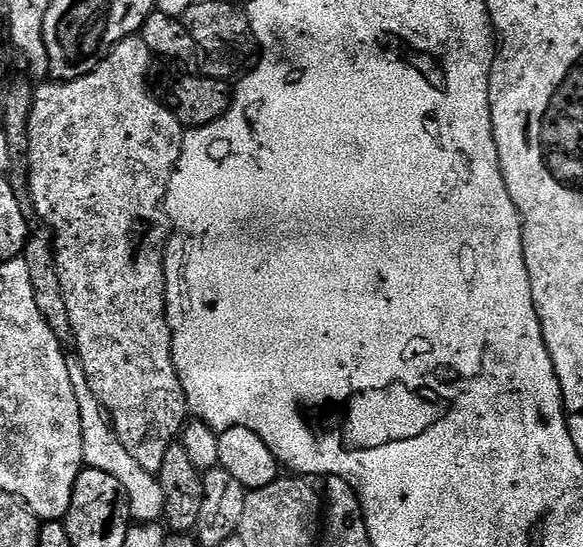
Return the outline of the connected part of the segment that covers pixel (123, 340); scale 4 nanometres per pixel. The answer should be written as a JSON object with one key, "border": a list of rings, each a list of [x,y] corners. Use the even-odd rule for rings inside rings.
{"border":[[[136,35],[133,37],[126,37],[121,43],[117,43],[117,47],[113,47],[113,51],[108,55],[102,63],[94,69],[89,75],[85,75],[81,79],[73,79],[72,81],[57,81],[54,79],[48,80],[48,85],[43,85],[34,90],[35,98],[33,99],[32,114],[29,115],[28,123],[28,151],[27,151],[27,163],[28,163],[28,181],[31,186],[31,205],[33,209],[39,212],[39,217],[48,225],[49,228],[55,232],[53,234],[53,244],[55,250],[55,259],[57,267],[57,275],[60,276],[61,291],[64,292],[64,301],[69,311],[69,319],[72,321],[72,335],[74,337],[73,349],[74,352],[81,359],[81,367],[85,367],[85,375],[87,376],[87,382],[89,387],[93,391],[93,395],[99,401],[100,406],[104,410],[107,409],[111,412],[111,421],[115,424],[114,436],[125,447],[125,451],[129,451],[129,455],[133,455],[133,459],[137,459],[137,463],[141,467],[145,467],[150,473],[158,474],[161,463],[165,463],[165,451],[170,445],[176,444],[177,438],[182,434],[185,428],[185,422],[189,417],[189,410],[187,408],[187,396],[185,391],[181,387],[181,379],[177,375],[175,370],[175,364],[173,363],[173,351],[171,350],[171,329],[167,325],[167,297],[163,294],[165,291],[165,271],[163,270],[163,254],[167,248],[167,238],[169,236],[169,218],[167,216],[166,204],[167,204],[167,188],[171,182],[171,176],[175,170],[175,164],[177,159],[181,155],[183,150],[183,135],[185,127],[182,123],[175,118],[174,113],[166,104],[163,105],[154,97],[153,94],[147,90],[147,72],[151,69],[151,61],[153,62],[153,54],[149,51],[149,47],[145,43],[145,39],[142,35]]]}

